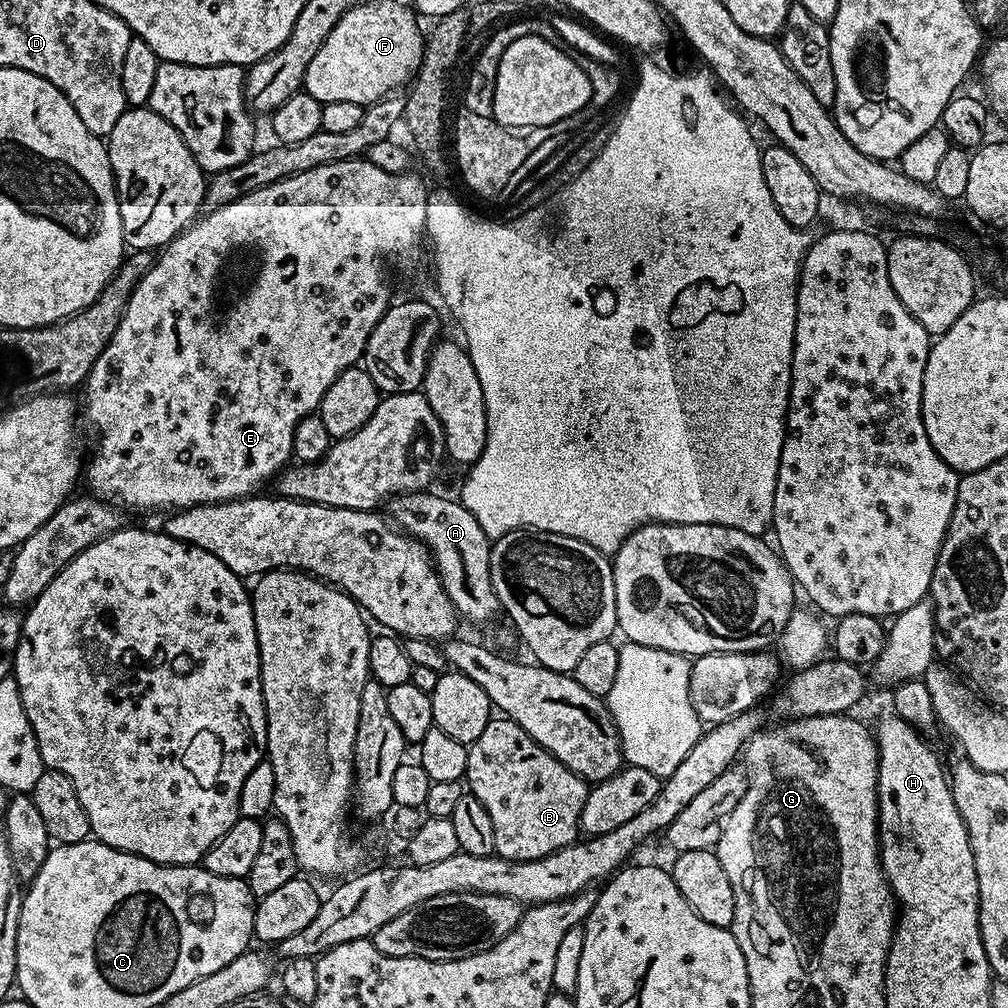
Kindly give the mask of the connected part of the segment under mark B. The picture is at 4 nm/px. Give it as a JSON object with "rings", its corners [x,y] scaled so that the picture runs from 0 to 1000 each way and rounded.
{"rings":[[[503,712],[485,714],[482,724],[474,728],[464,744],[462,782],[470,792],[474,792],[474,796],[478,796],[478,800],[482,800],[482,808],[486,808],[486,815],[490,819],[491,848],[500,853],[537,853],[572,836],[576,828],[575,809],[577,800],[581,800],[584,781],[584,775],[554,756],[554,752],[534,740],[534,736],[530,736],[530,732],[526,732],[518,720]]]}

